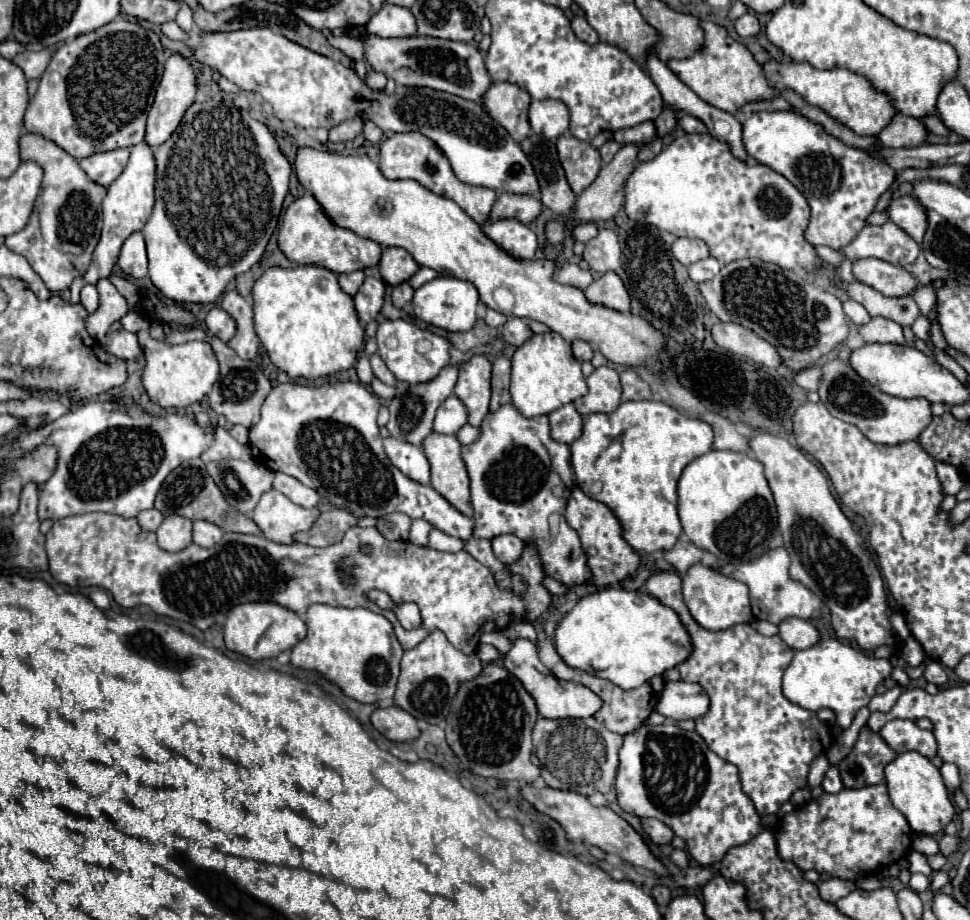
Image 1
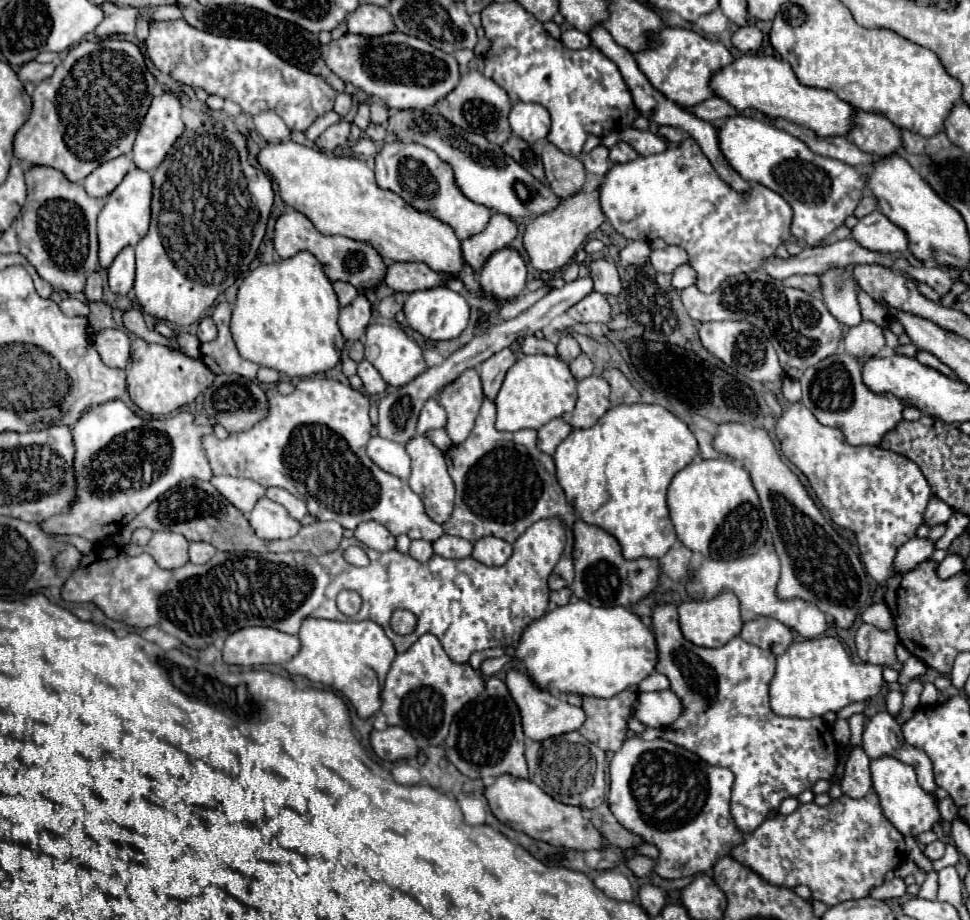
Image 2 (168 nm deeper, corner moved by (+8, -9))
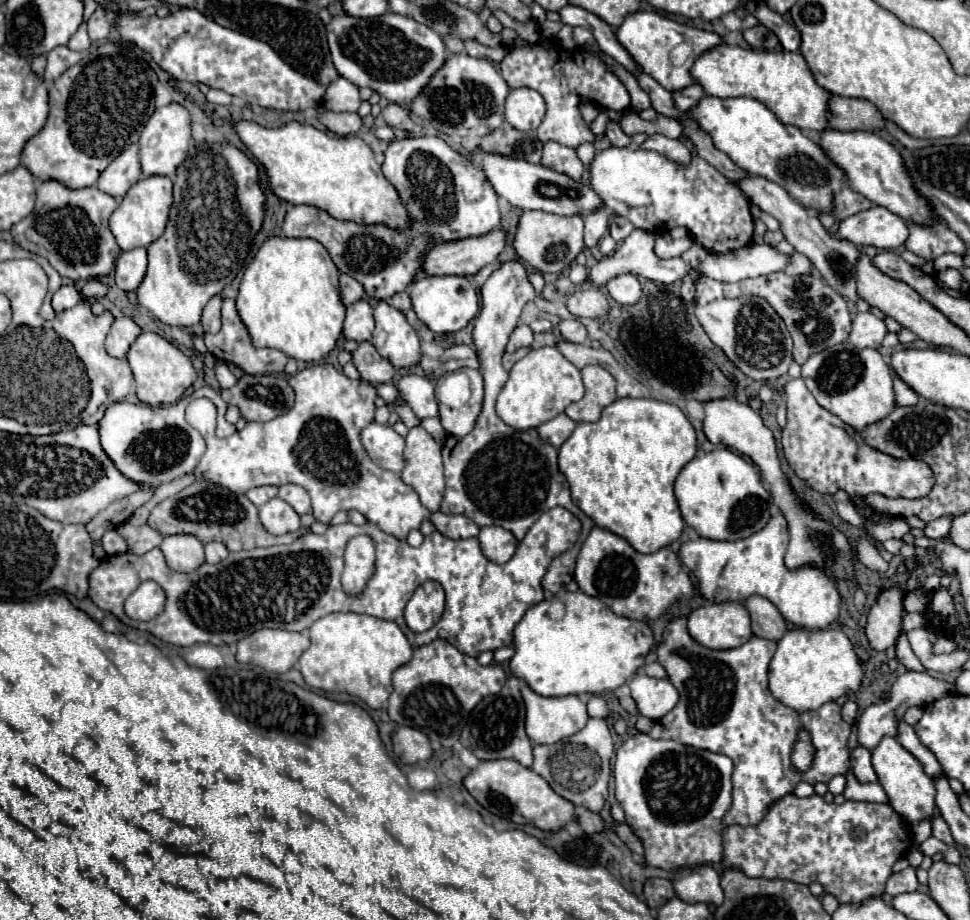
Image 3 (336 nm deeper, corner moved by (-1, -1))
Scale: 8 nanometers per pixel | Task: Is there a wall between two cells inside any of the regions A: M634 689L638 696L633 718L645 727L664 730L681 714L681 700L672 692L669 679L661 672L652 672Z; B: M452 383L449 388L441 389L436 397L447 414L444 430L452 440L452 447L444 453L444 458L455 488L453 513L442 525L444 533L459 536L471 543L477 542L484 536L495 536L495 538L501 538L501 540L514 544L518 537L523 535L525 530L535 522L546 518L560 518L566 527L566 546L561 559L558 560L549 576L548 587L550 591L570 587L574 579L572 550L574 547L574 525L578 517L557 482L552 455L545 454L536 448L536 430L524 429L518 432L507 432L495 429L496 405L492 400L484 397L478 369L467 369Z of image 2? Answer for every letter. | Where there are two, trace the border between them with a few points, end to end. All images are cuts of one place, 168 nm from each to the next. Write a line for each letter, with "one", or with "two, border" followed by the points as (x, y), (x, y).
A: two, border (669, 689), (653, 690), (637, 692)
B: two, border (484, 397), (479, 406), (474, 425), (467, 437), (460, 443), (452, 445)

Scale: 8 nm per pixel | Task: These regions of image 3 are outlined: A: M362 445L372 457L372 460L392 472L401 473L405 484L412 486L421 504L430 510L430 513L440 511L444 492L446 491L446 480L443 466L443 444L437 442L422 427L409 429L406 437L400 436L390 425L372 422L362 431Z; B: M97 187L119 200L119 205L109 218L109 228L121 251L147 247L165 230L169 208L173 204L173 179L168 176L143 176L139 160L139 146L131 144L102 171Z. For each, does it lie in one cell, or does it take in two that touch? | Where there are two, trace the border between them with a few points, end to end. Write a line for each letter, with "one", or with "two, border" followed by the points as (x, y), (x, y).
A: two, border (405, 437), (403, 452), (405, 463), (401, 472)
B: two, border (143, 177), (140, 177), (120, 200)

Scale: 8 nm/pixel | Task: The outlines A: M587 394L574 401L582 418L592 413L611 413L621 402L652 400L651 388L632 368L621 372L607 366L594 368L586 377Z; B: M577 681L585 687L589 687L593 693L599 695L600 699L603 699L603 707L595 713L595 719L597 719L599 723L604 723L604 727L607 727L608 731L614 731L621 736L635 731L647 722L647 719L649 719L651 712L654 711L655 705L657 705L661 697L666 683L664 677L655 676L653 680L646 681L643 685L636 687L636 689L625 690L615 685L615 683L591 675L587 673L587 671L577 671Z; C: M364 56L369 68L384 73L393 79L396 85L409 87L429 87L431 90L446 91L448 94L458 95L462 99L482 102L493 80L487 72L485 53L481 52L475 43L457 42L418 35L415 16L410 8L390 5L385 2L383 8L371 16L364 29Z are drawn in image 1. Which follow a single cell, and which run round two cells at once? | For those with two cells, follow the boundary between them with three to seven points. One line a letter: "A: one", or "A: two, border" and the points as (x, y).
A: two, border (620, 372), (620, 399), (622, 401)
B: one
C: two, border (365, 34), (378, 35), (384, 38), (417, 35)

